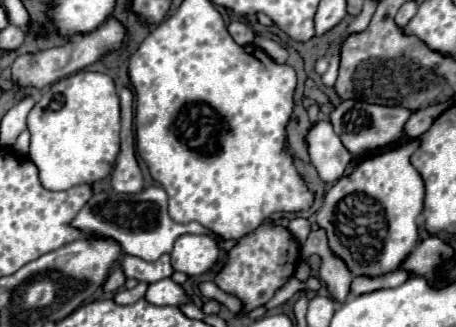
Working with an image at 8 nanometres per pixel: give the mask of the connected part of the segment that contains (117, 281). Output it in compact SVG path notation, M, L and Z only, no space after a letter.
M117 266L117 268L113 268L113 272L109 274L109 278L107 278L107 282L105 282L105 286L103 286L103 290L107 292L107 294L111 294L111 292L117 292L117 290L121 290L123 286L125 286L125 272Z

